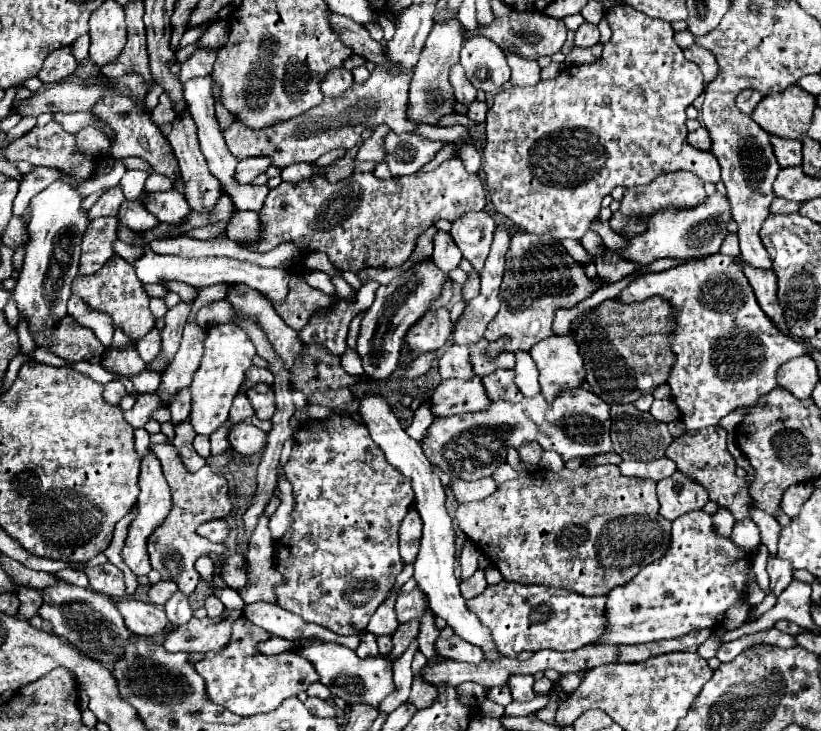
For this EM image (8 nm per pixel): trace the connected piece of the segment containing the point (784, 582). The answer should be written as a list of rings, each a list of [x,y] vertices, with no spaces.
[[[776,555],[768,557],[768,567],[766,567],[768,575],[770,575],[770,589],[774,595],[780,595],[792,581],[792,565],[786,559],[778,559]]]

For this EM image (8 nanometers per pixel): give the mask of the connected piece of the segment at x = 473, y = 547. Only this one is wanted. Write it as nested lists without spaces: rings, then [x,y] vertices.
[[[466,541],[462,547],[462,553],[460,553],[460,565],[462,565],[460,582],[468,579],[478,569],[478,555],[480,555],[478,545],[472,541]]]

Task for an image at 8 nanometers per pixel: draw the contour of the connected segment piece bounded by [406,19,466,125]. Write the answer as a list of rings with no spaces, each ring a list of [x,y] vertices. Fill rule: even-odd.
[[[448,19],[448,21],[442,21],[438,25],[432,27],[428,39],[426,39],[426,45],[420,53],[420,61],[414,69],[414,77],[412,77],[412,83],[410,83],[410,95],[408,95],[408,111],[406,115],[410,115],[410,121],[416,121],[416,123],[428,123],[428,125],[436,125],[436,121],[442,117],[442,115],[448,115],[452,113],[452,87],[448,83],[448,69],[450,65],[458,63],[458,53],[460,53],[460,47],[464,43],[464,27],[458,19]]]

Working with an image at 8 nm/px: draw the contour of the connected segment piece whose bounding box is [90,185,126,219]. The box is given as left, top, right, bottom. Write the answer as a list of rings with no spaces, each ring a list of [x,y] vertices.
[[[120,185],[108,189],[104,195],[100,195],[100,199],[92,205],[90,209],[90,219],[96,219],[96,217],[104,217],[104,215],[116,215],[120,205],[126,201]]]

